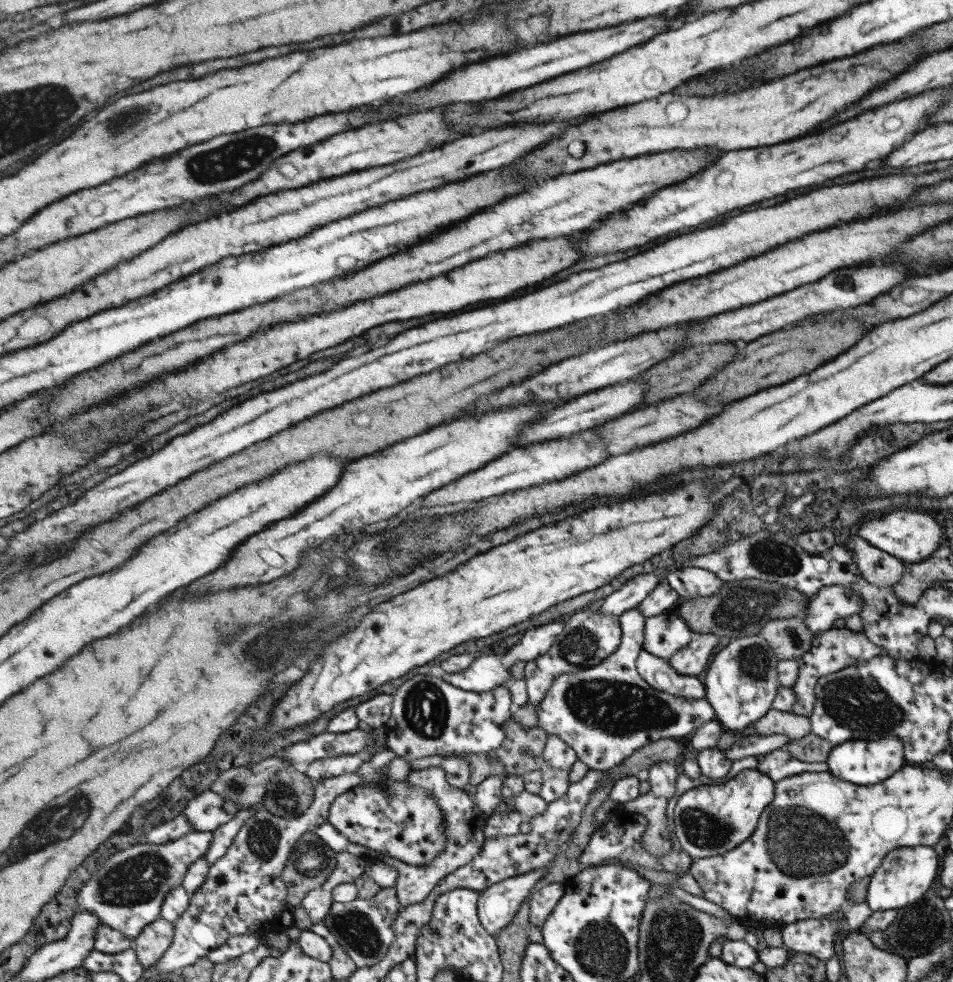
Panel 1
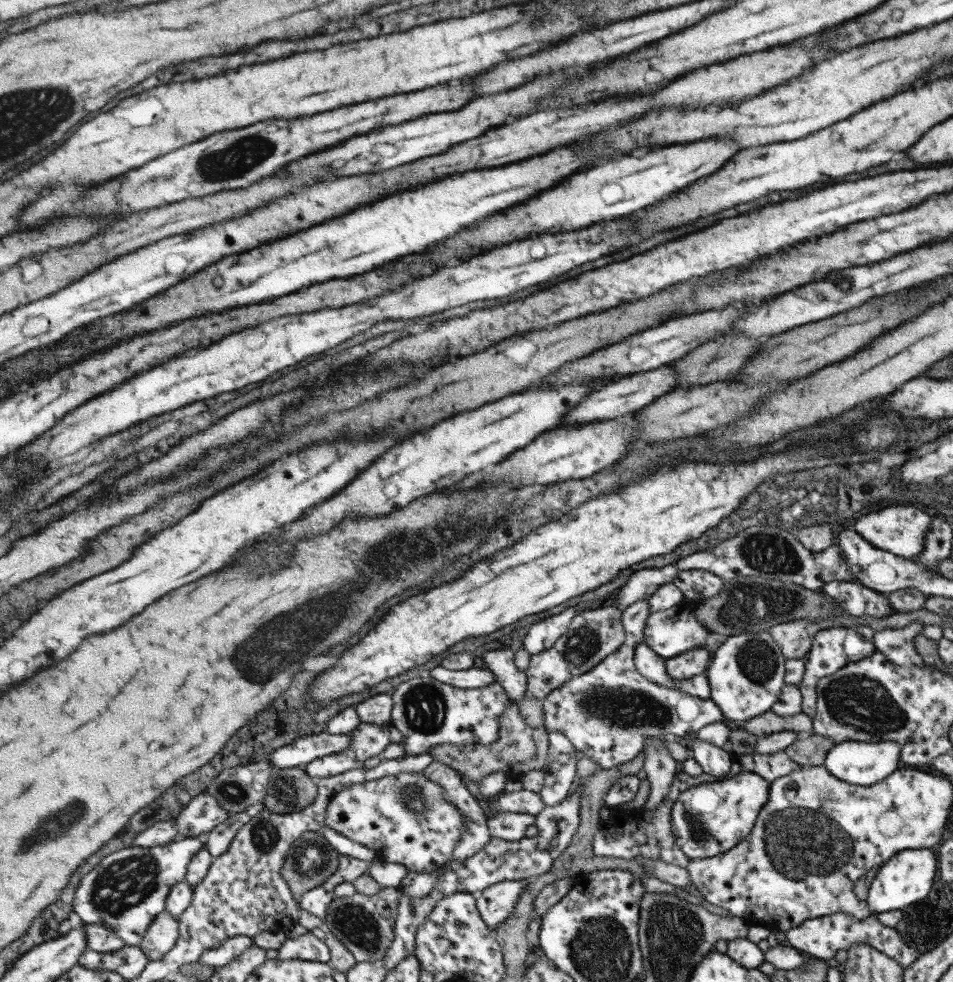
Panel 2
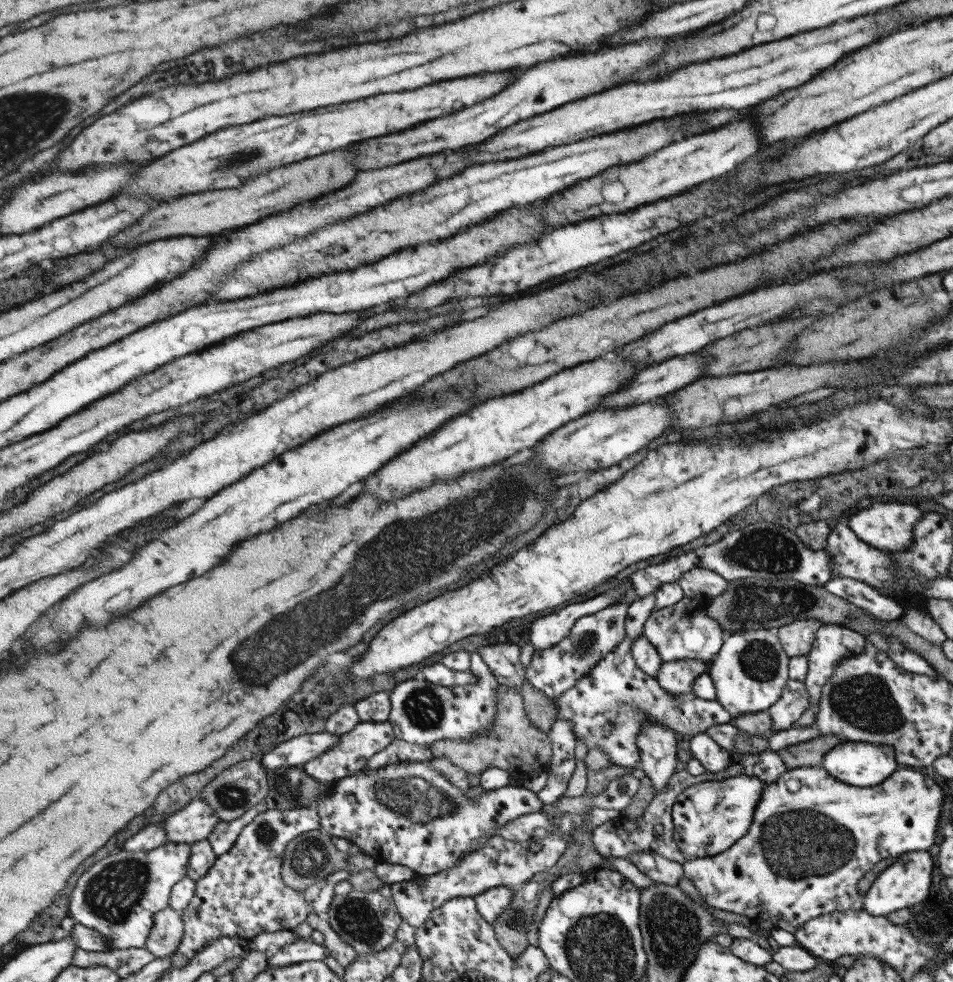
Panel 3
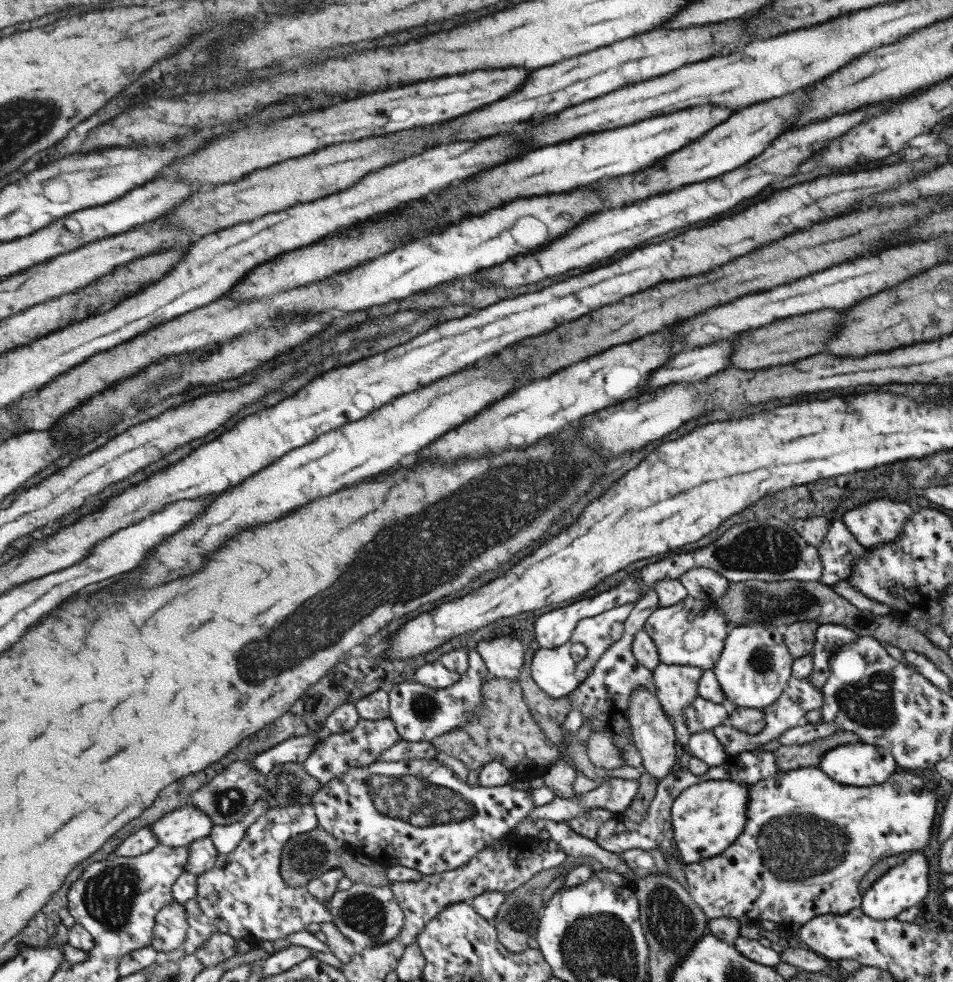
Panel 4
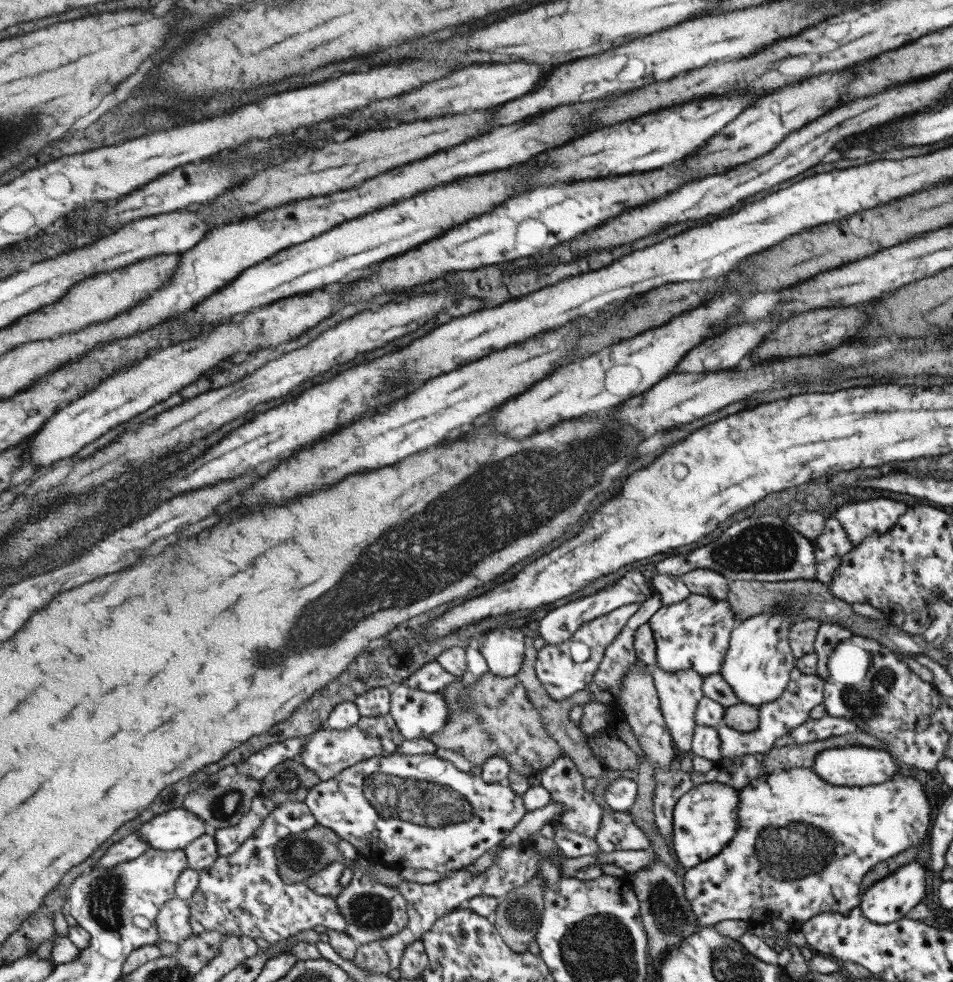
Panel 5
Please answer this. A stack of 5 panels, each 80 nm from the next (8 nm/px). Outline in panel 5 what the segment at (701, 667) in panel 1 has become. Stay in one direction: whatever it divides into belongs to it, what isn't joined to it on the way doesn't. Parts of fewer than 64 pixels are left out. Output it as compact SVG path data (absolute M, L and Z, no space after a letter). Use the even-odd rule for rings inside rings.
M654 666L651 668L652 681L658 696L660 711L664 720L665 728L669 732L671 742L684 755L691 753L691 740L694 722L694 710L697 701L702 697L701 683L702 676L692 670L667 672Z

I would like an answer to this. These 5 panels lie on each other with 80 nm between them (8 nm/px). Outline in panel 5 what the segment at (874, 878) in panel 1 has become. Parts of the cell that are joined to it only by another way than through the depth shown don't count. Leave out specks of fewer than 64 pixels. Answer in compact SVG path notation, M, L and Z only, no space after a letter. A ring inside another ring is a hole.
M916 860L895 868L889 876L874 882L860 895L860 904L858 905L860 913L869 922L875 924L887 924L903 918L903 915L911 910L915 904L919 904L921 898L925 896L928 884L926 873L926 869Z

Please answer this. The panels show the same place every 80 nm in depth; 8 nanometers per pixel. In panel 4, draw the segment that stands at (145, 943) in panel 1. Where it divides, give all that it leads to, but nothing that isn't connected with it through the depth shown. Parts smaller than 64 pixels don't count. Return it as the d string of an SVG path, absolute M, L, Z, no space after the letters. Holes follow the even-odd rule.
M174 900L156 916L154 939L150 946L162 955L182 948L189 932L186 907Z

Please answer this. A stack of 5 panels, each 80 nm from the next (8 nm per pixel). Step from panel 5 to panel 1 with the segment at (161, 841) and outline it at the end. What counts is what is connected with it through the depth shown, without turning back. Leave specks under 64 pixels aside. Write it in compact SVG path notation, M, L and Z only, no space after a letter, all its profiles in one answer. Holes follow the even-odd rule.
M210 790L189 802L183 813L187 815L195 831L214 831L233 820L240 810L235 802L225 800L217 792Z

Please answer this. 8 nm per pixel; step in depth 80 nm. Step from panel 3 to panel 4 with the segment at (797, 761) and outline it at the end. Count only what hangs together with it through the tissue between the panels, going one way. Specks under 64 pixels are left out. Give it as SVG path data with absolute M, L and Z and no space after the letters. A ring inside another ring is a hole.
M837 731L831 736L807 744L790 747L781 745L773 750L771 754L775 758L775 766L777 766L778 772L805 767L818 767L822 755L827 753L829 749L845 744L855 744L855 742L861 742L857 735Z

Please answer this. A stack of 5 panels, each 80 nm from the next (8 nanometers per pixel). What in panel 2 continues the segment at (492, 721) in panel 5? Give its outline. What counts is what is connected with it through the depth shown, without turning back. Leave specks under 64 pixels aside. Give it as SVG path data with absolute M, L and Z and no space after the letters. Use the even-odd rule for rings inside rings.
M508 701L503 714L500 716L497 741L491 745L439 745L433 748L428 755L436 761L451 767L459 772L465 781L479 782L489 773L501 772L508 776L511 773L527 773L531 770L541 770L547 760L548 732L541 725L529 727L519 714L515 701Z

